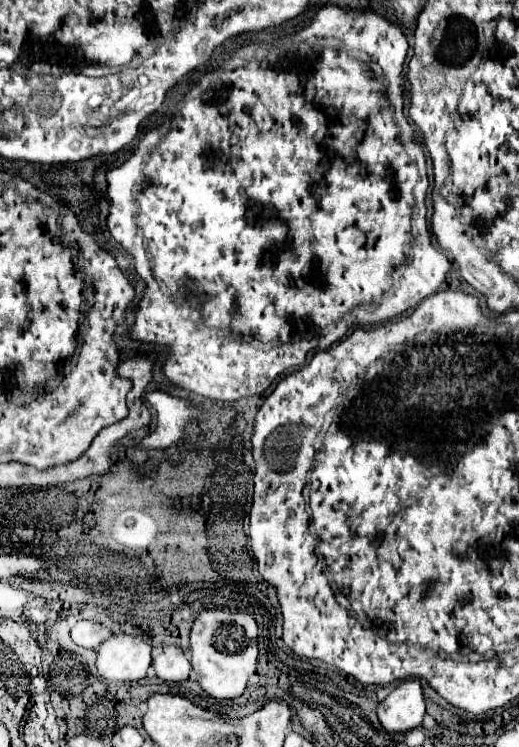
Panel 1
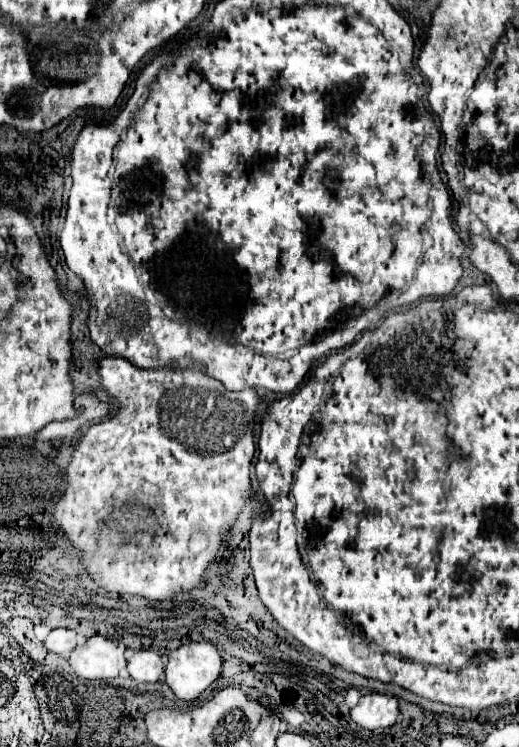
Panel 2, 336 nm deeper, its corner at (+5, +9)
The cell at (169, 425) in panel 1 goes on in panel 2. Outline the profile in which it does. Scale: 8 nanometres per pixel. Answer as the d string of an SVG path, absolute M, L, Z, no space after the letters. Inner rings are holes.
M101 358L99 376L101 376L101 384L105 386L105 390L119 400L119 410L117 410L117 416L111 416L99 424L93 424L89 428L89 432L83 436L83 440L77 446L73 460L67 468L67 490L65 490L61 502L53 508L53 520L57 526L61 526L69 534L75 548L81 550L79 558L85 562L89 574L93 576L93 580L97 582L99 588L103 588L107 592L115 592L115 596L119 592L119 596L116 597L119 599L133 597L133 606L136 606L138 602L141 607L157 607L158 604L173 601L175 596L181 593L181 590L191 590L195 586L201 586L201 574L203 574L205 566L209 562L217 560L217 548L225 540L225 532L231 530L237 514L245 506L247 492L249 492L249 464L251 464L251 458L255 452L253 420L257 414L259 398L257 398L255 390L251 390L251 388L241 390L241 392L225 390L225 386L219 380L205 376L205 372L201 372L201 368L189 368L185 372L161 372L161 370L153 372L153 370L141 370L125 358Z

